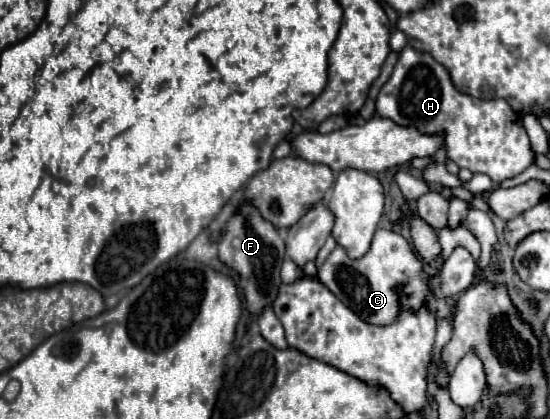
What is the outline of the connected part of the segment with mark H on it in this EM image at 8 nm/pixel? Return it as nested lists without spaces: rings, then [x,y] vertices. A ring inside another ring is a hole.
[[[405,47],[399,53],[399,61],[389,77],[389,81],[381,87],[377,95],[377,115],[393,119],[399,125],[413,125],[421,133],[437,133],[445,131],[445,149],[447,157],[453,159],[459,167],[465,167],[473,173],[485,173],[493,179],[493,183],[501,183],[523,173],[533,163],[533,149],[523,127],[523,117],[511,109],[511,105],[503,99],[475,99],[471,95],[459,93],[449,77],[449,71],[437,63],[429,53],[415,51],[413,47]]]

